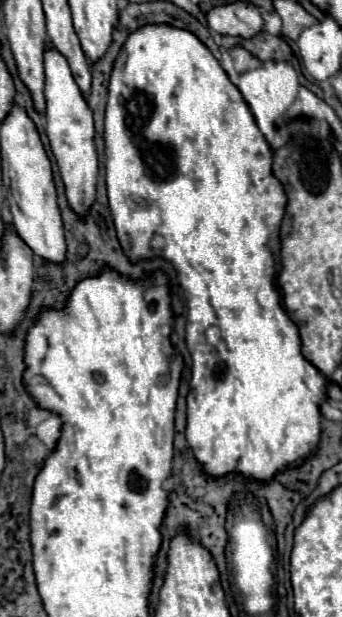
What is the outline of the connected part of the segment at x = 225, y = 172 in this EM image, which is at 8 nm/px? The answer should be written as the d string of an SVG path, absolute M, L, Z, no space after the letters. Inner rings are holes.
M166 23L138 27L138 31L130 33L126 43L122 45L110 75L108 85L108 103L106 103L106 121L104 121L104 153L106 153L106 187L110 199L110 211L114 217L116 233L124 253L130 261L146 259L146 257L166 257L176 273L178 283L188 299L188 323L186 323L186 343L192 353L192 379L188 393L188 425L186 439L196 455L196 459L204 465L204 471L210 477L222 477L226 473L238 471L250 479L270 481L278 471L302 463L310 451L316 449L320 439L320 403L326 399L326 377L308 361L300 351L300 335L294 321L284 313L280 305L280 293L276 285L276 275L280 271L280 241L278 231L286 207L286 193L282 183L272 173L272 149L266 143L262 131L254 123L254 115L250 115L250 107L242 95L238 95L238 87L228 79L226 71L220 67L218 59L210 53L210 49L190 31L178 31L178 27L166 27ZM210 325L220 327L222 339L218 345L210 345L206 341L206 329Z

